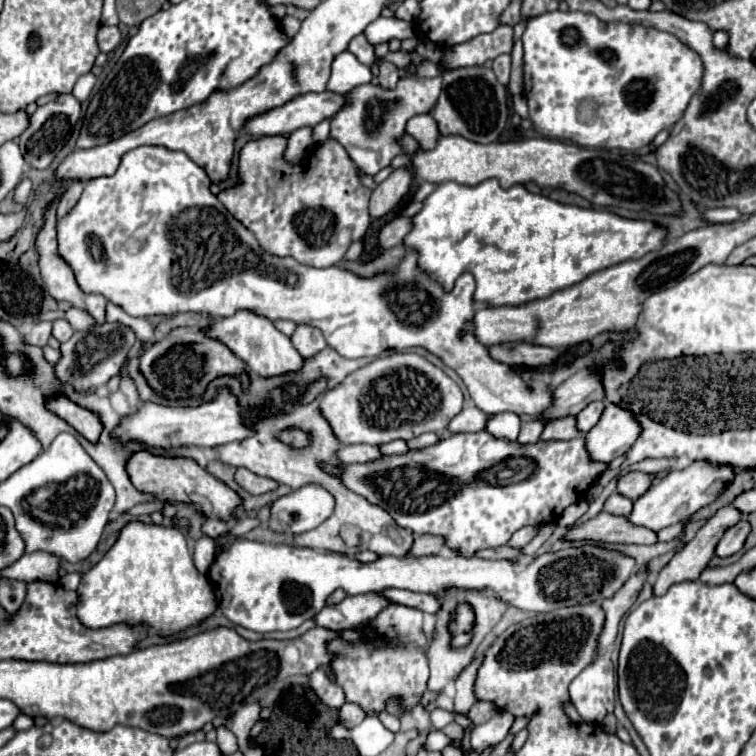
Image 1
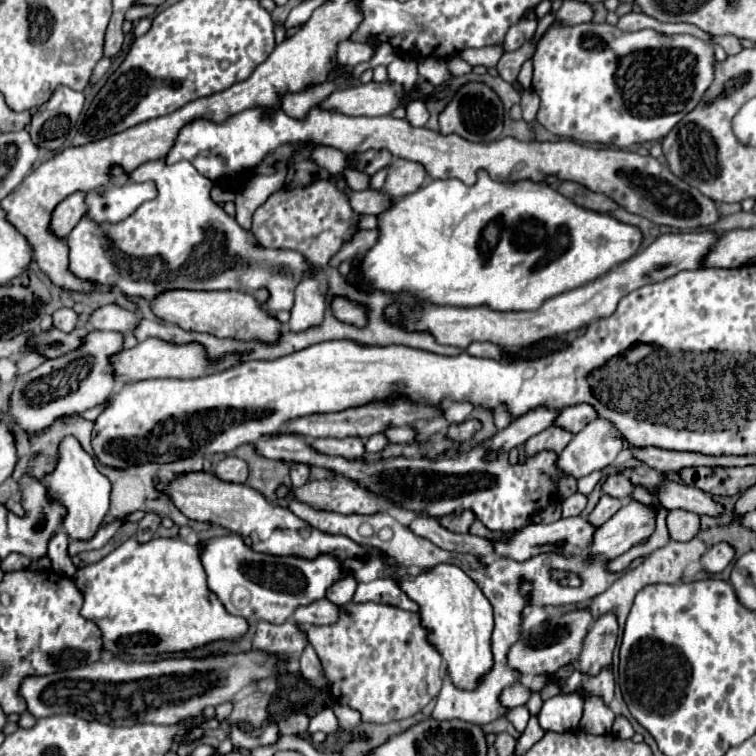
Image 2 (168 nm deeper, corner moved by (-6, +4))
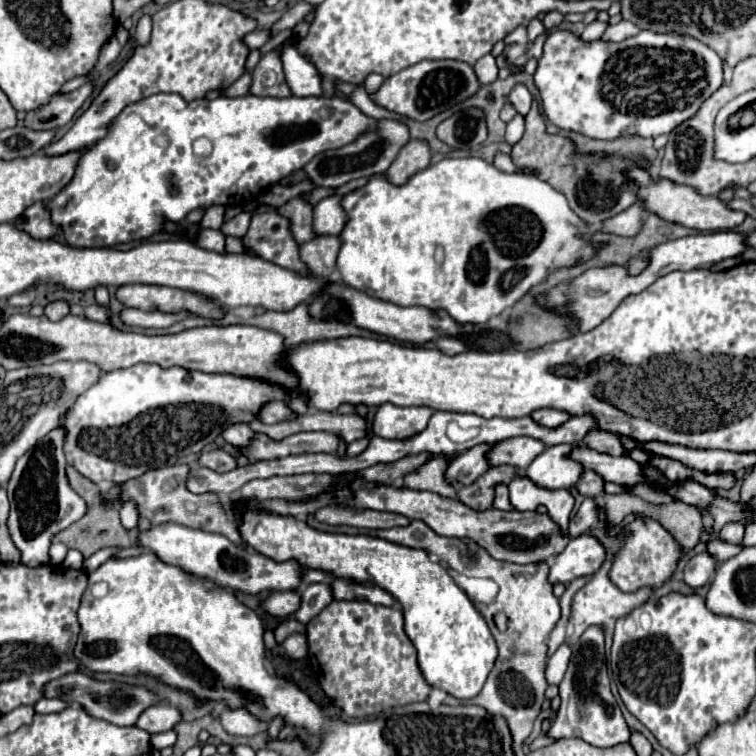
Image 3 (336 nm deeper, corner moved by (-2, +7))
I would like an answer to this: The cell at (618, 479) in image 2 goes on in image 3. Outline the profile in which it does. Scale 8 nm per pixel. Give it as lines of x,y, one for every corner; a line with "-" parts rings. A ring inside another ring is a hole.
581,472
575,488
579,490
581,496
589,496
589,498
597,498
597,496
603,496
603,480
599,480
599,476
595,476
595,472

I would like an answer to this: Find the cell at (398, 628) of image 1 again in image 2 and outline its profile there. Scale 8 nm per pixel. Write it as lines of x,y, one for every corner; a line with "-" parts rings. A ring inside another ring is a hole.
347,603
339,623
325,627
305,627
307,639
315,653
319,655
325,675
331,685
331,693
341,705
349,705
361,713
365,723
389,723
395,719
407,719
419,713
431,699
437,697
441,689
443,657
431,645
429,629
423,627
421,617
411,611
403,611
391,605
379,603

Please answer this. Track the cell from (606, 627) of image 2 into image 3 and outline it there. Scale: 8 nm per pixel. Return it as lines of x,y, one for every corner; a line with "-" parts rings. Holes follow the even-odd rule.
587,628
579,642
573,646
571,662
565,672
563,682
559,684
559,716
549,730
553,738
581,738
591,746
597,748
613,748
617,744
629,742
631,732
617,708
617,700
611,694
609,676
607,676
607,662
605,662
605,646
603,646
603,630
601,628

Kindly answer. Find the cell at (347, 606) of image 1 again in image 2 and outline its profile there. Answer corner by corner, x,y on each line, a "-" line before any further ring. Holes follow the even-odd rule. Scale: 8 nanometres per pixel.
319,599
307,607
299,607
299,611
295,611
293,619
299,625
333,625
337,623
339,615
341,615
343,607
331,603
329,599

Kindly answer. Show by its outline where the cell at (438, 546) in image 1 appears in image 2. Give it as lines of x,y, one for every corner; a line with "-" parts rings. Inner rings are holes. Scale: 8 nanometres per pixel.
445,515
439,523
441,523
441,527
445,527
451,533
467,533
473,521
475,521
473,515
461,515
461,517
457,517
457,515

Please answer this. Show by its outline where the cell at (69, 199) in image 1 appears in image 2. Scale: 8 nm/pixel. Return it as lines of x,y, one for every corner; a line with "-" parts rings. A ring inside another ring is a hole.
77,191
69,195
67,199
63,199
63,203
59,203
59,207
55,207
53,219
51,219
51,231
57,237
67,237
71,227
75,227
75,223
83,217
85,211
87,211
85,193

